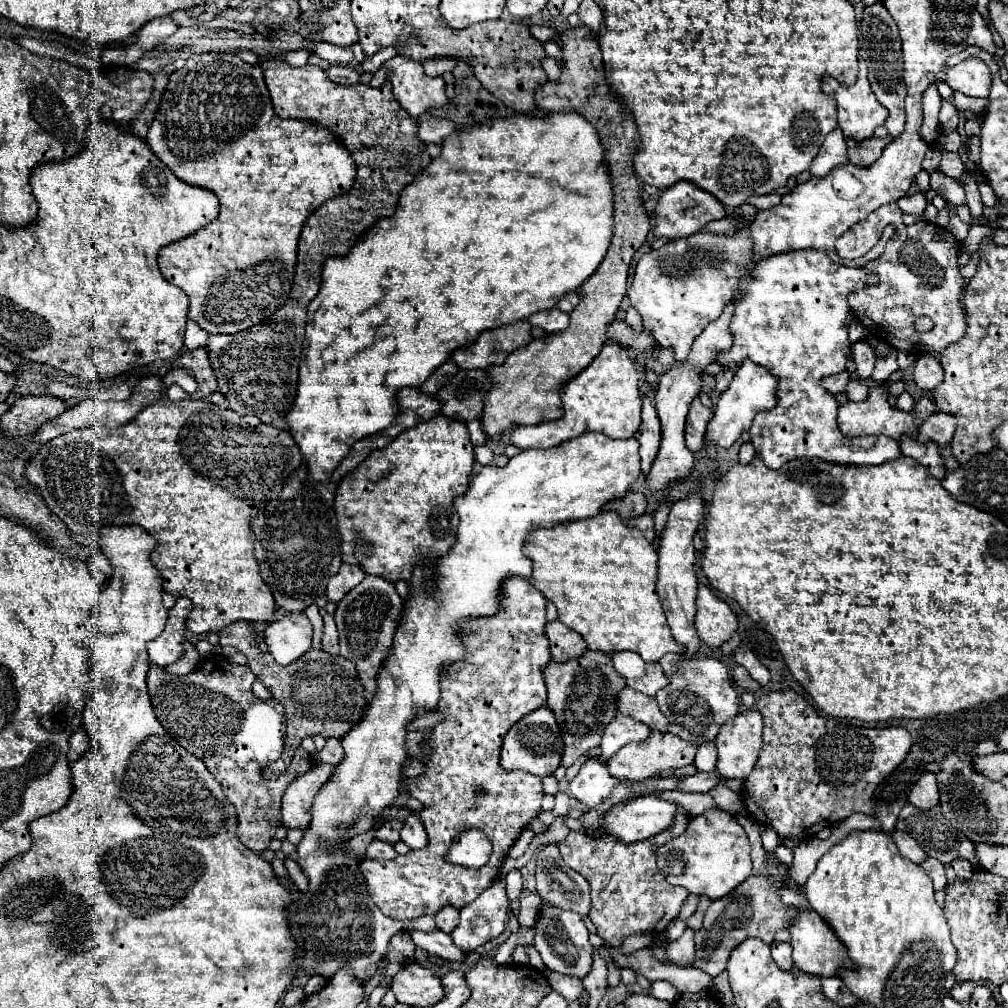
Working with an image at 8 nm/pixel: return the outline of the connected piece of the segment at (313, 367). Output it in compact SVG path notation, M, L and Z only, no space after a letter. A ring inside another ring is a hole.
M572 109L564 113L550 111L542 117L516 113L502 119L492 119L490 123L476 125L468 131L458 131L458 135L450 135L450 139L441 144L440 155L432 159L429 166L430 169L426 168L422 175L414 179L414 183L402 189L396 213L392 217L380 219L372 229L368 229L366 235L356 243L356 247L352 247L346 257L330 257L324 263L320 291L308 305L306 339L300 357L298 395L290 415L286 415L286 423L290 425L290 433L308 463L312 481L328 481L336 463L340 463L348 455L350 447L356 441L374 435L392 423L398 413L398 403L394 399L398 389L422 385L436 367L450 359L454 349L470 347L482 331L528 319L540 309L552 309L562 297L576 291L598 269L608 251L614 227L612 177L604 161L604 147L600 143L596 127Z

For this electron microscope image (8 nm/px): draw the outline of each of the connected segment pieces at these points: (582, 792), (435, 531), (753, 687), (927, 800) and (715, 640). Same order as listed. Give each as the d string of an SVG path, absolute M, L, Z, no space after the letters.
M590 759L570 781L568 795L582 801L586 807L596 807L602 799L610 795L616 783L618 779L608 775L608 769L600 759Z
M436 415L434 419L426 421L426 423L418 423L412 429L402 431L390 445L372 451L354 471L350 471L338 485L336 489L336 499L334 499L334 509L336 509L336 519L338 519L338 531L342 535L342 561L350 563L350 565L358 565L362 567L362 571L366 575L378 575L390 583L396 581L406 581L410 583L412 579L412 571L414 571L414 563L426 563L426 555L446 555L446 551L450 551L450 547L454 545L456 539L456 531L458 531L458 515L452 509L452 501L456 497L462 497L468 491L470 485L470 473L472 473L472 465L474 465L474 445L470 443L470 435L464 423L458 423L454 419L446 419L444 415Z
M740 665L732 671L732 677L734 677L734 681L736 681L742 689L746 689L746 691L758 691L758 689L760 689L760 683L754 681L754 679L746 673L746 669L740 667Z
M926 773L918 779L918 783L912 787L908 801L918 807L918 809L932 809L938 805L940 795L938 795L938 785L936 785L936 775Z
M700 585L696 605L696 631L708 647L716 649L734 635L738 621L726 601L716 597L708 587Z

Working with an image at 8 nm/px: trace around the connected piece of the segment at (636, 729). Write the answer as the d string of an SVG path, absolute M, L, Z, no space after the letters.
M618 715L612 723L606 725L606 731L602 735L602 745L600 745L600 759L608 761L620 747L624 747L630 741L642 741L650 737L650 727L644 723L634 721L632 717Z

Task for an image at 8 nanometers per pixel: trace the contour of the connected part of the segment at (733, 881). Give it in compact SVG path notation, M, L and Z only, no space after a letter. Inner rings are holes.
M710 809L704 815L694 817L680 837L668 841L660 849L658 867L668 883L682 885L688 893L706 895L714 901L734 891L750 875L750 841L730 813Z

